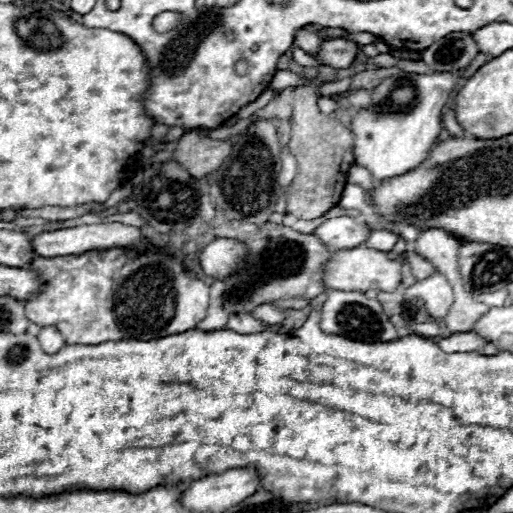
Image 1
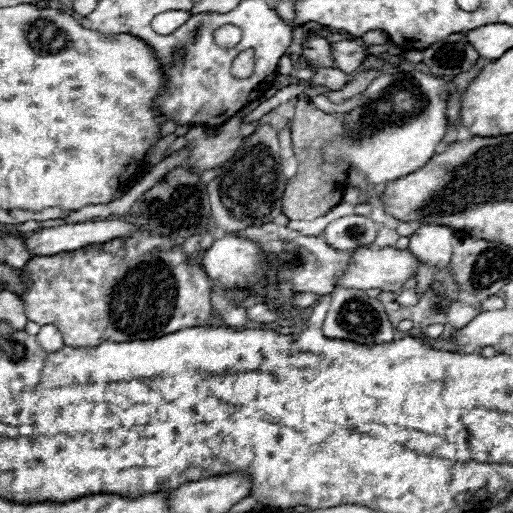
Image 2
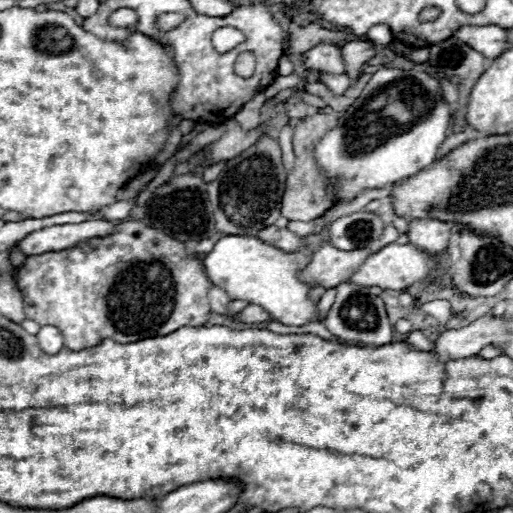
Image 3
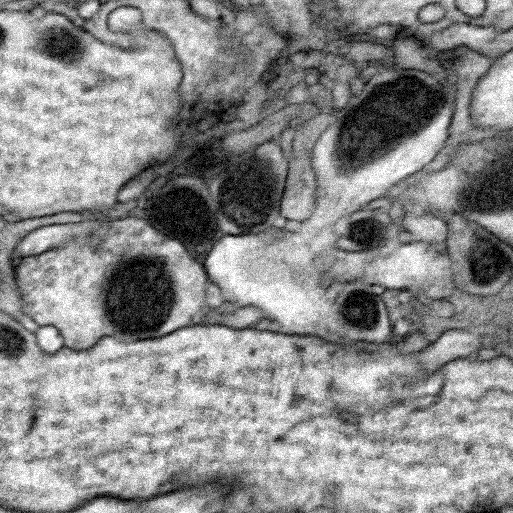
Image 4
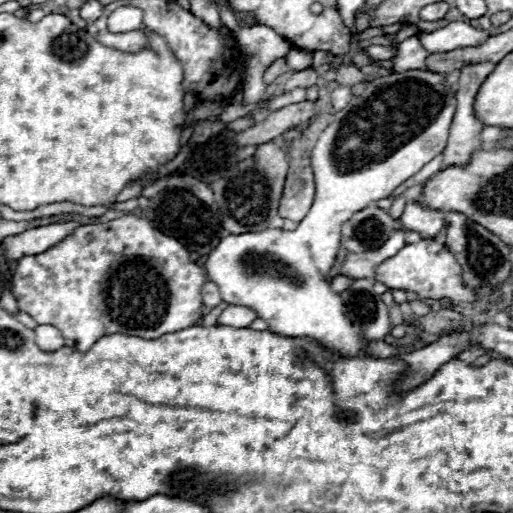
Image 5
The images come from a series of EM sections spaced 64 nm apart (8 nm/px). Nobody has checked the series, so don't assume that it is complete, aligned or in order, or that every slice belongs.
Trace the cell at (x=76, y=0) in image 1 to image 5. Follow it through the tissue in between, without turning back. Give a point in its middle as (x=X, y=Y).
(x=93, y=10)

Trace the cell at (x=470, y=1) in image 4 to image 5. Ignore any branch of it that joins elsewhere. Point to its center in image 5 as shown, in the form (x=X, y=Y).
(x=468, y=2)

